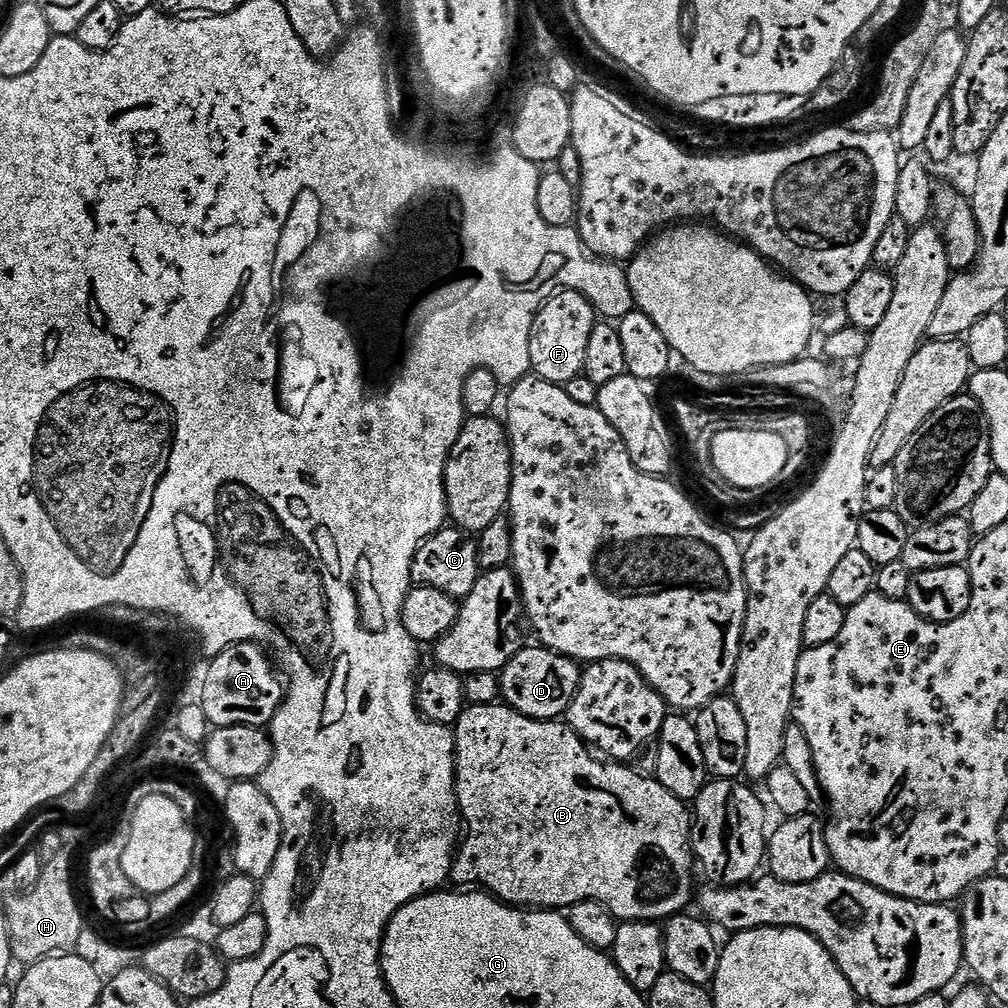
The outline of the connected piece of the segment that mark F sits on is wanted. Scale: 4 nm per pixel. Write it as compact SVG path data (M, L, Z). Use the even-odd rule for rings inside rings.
M571 290L555 292L538 310L532 323L528 339L532 372L541 380L561 386L581 375L586 362L586 345L597 323L597 309L582 294Z

